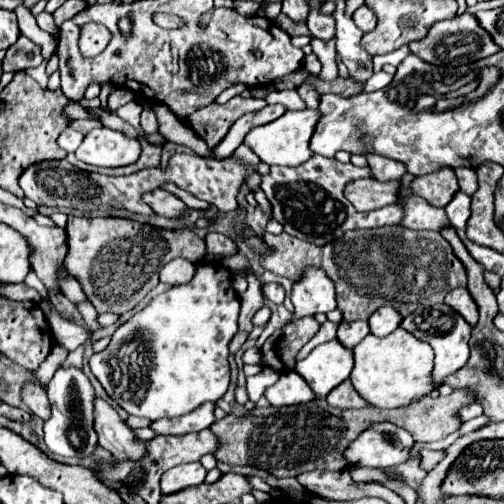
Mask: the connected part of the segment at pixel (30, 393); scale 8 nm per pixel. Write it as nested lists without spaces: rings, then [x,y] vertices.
[[[25,385],[23,387],[23,401],[31,407],[33,415],[41,417],[43,421],[47,421],[51,417],[51,407],[49,407],[49,399],[47,399],[47,393],[39,387],[39,385]]]

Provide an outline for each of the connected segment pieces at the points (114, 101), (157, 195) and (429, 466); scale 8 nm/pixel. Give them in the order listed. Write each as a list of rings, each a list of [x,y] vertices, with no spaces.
[[[113,89],[109,93],[109,109],[115,111],[119,109],[121,105],[127,105],[129,101],[135,101],[135,93],[131,93],[131,89]]]
[[[155,189],[149,193],[143,193],[143,201],[159,215],[165,217],[181,217],[185,211],[185,203],[179,201],[175,195],[163,191],[163,189]]]
[[[426,449],[422,450],[420,454],[422,456],[421,467],[427,472],[432,470],[435,465],[443,459],[444,455],[442,451],[432,451]]]

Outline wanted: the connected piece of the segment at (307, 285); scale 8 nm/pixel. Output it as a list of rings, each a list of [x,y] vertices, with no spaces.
[[[309,267],[307,271],[303,271],[301,279],[295,281],[291,289],[291,301],[295,305],[293,313],[295,319],[317,313],[328,313],[337,309],[335,285],[323,269]]]

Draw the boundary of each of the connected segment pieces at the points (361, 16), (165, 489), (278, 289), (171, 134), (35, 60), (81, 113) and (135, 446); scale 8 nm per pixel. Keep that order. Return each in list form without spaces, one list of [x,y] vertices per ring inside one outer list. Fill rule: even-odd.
[[[367,5],[359,7],[355,13],[353,13],[353,19],[355,19],[355,25],[361,29],[361,31],[373,31],[375,25],[377,25],[377,17],[375,13],[371,13],[371,9]]]
[[[201,463],[177,465],[177,467],[163,473],[163,477],[161,477],[161,493],[171,495],[171,493],[183,491],[187,487],[201,485],[205,481],[205,475],[207,475],[207,471],[205,471],[205,467]]]
[[[267,283],[267,285],[263,285],[263,295],[273,303],[283,303],[285,289],[279,283]]]
[[[157,103],[157,105],[153,105],[153,111],[155,111],[157,121],[159,121],[159,133],[167,141],[173,141],[173,143],[179,143],[179,145],[187,145],[187,147],[191,147],[201,157],[220,160],[212,155],[210,149],[207,149],[205,141],[201,137],[197,137],[197,133],[191,127],[179,125],[177,117],[167,109],[167,105]]]
[[[19,35],[19,39],[7,49],[5,59],[3,59],[3,71],[25,71],[29,67],[37,67],[41,65],[43,55],[41,55],[41,47],[37,43],[33,43],[31,39],[27,39],[25,35]]]
[[[69,100],[69,103],[65,108],[65,114],[71,119],[98,119],[96,115],[89,114],[88,112],[83,110],[79,102],[74,100]]]
[[[95,397],[95,431],[99,445],[117,461],[139,461],[147,453],[145,445],[137,441],[133,429],[107,401],[99,397]]]

